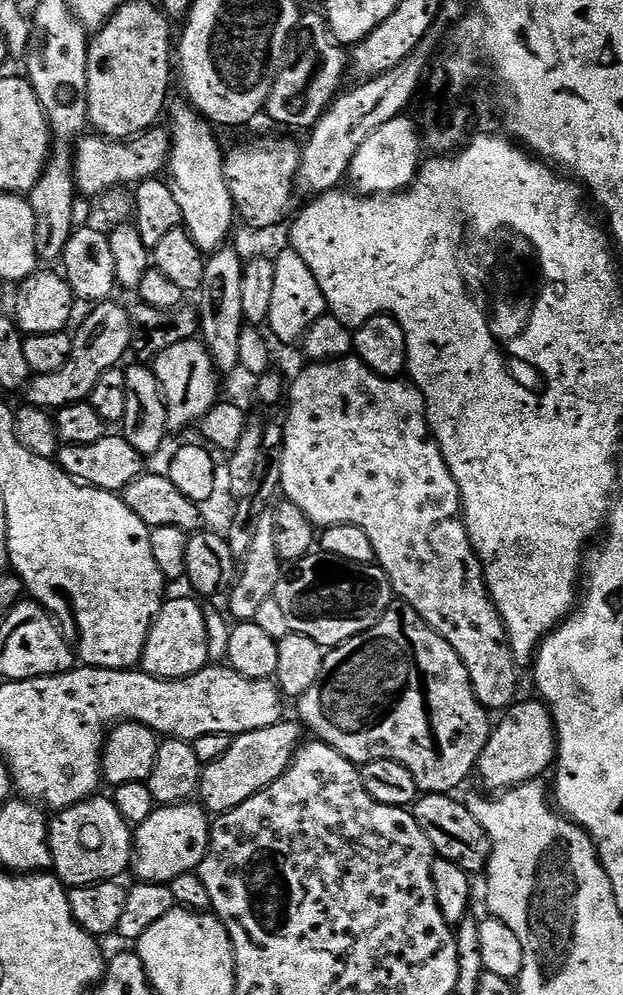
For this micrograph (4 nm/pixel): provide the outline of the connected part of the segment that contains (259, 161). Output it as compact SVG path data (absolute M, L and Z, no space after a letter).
M264 140L261 144L244 144L241 148L234 149L232 153L229 151L225 155L226 182L236 207L236 215L241 221L244 219L252 228L272 228L275 224L282 223L284 219L285 221L289 219L293 211L292 203L296 200L295 194L292 193L292 184L294 188L298 180L301 151L301 145L295 144L292 140Z

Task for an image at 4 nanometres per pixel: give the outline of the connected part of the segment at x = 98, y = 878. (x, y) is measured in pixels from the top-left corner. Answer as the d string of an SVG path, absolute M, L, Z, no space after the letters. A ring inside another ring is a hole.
M107 795L89 796L69 808L61 808L51 817L48 845L52 851L55 876L68 888L116 880L129 871L134 847L134 832L118 814L118 806Z

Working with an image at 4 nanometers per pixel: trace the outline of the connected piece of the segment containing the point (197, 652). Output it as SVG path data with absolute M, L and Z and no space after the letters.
M168 598L161 604L160 612L148 631L144 652L140 656L139 667L146 674L159 680L181 680L209 667L206 620L201 605L195 599L192 600Z

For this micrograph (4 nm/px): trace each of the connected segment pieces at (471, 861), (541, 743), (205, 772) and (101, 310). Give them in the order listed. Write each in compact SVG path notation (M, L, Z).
M430 792L421 795L416 803L411 805L410 811L418 826L422 826L426 838L430 838L432 851L439 859L454 862L469 874L483 873L488 867L490 855L488 835L482 822L474 818L467 803L463 799L455 800L456 798L446 792Z
M539 698L523 700L513 704L495 721L476 764L475 775L480 776L482 787L492 788L488 790L507 790L531 780L540 780L543 772L557 763L556 723L552 721L552 711Z
M281 722L274 726L266 726L262 730L243 732L241 736L235 737L226 754L222 754L222 758L203 765L200 774L199 803L213 817L242 806L242 802L273 784L292 765L292 757L302 744L300 732L302 733L302 728L299 723Z
M101 302L91 309L92 312L80 324L80 329L74 332L72 336L72 353L66 362L66 366L62 366L62 370L58 370L49 376L33 375L28 381L26 395L28 395L27 403L34 408L42 408L45 410L59 410L70 406L71 404L83 404L91 397L94 390L94 382L98 382L98 378L102 378L102 374L106 374L106 370L117 367L121 363L120 359L130 352L132 342L132 321L130 312L127 307L123 308L120 304L112 304L113 302Z

